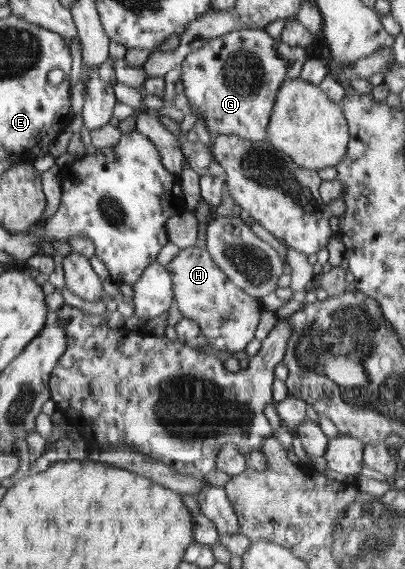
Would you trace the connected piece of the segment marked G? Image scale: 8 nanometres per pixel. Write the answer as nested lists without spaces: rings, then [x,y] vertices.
[[[238,29],[212,39],[200,50],[190,53],[181,64],[180,79],[184,92],[193,106],[205,118],[211,136],[238,135],[251,141],[268,140],[270,117],[277,99],[278,90],[287,79],[290,63],[277,49],[278,41],[264,29]]]

